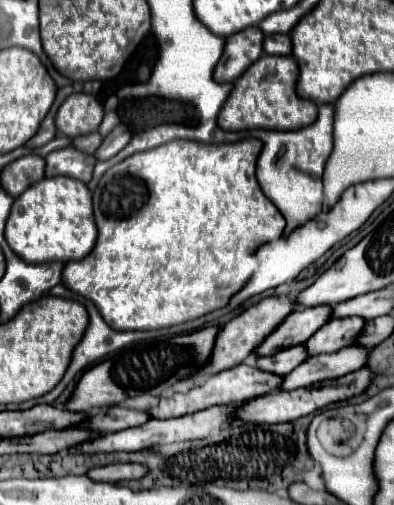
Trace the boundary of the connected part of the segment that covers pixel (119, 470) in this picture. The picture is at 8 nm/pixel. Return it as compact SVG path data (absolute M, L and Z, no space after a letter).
M110 464L88 470L88 476L98 482L120 482L120 480L138 480L146 474L146 468L140 464Z

